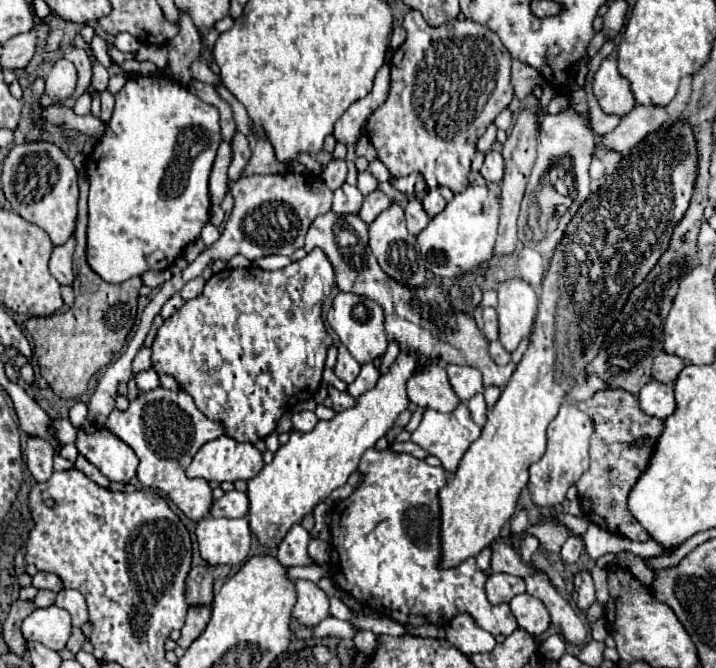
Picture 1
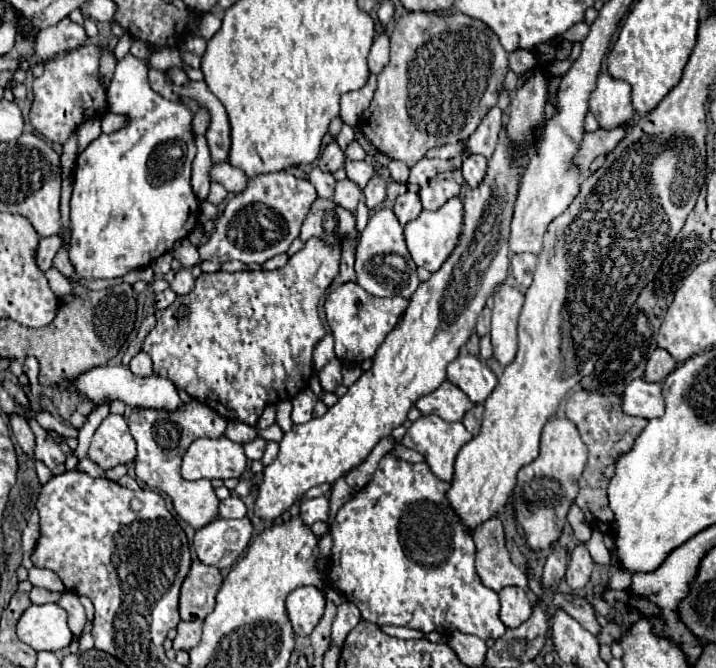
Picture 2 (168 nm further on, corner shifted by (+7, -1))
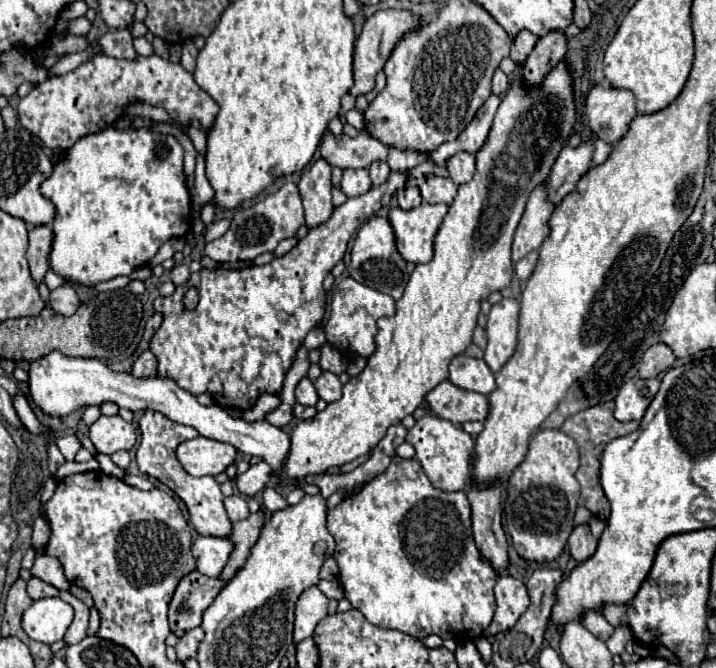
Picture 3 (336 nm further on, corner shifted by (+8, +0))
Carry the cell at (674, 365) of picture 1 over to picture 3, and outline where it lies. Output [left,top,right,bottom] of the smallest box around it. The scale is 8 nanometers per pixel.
[639,342,675,378]

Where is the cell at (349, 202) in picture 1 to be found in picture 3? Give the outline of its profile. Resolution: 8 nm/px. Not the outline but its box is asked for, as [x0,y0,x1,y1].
[341,168,371,198]

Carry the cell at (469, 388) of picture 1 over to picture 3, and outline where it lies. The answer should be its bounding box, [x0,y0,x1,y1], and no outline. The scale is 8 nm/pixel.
[449,354,497,394]

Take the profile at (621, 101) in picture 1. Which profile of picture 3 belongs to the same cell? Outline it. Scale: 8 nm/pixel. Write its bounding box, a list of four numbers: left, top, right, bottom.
[587,84,635,144]

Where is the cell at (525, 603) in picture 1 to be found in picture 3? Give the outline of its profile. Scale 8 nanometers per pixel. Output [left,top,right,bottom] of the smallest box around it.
[485,574,529,636]

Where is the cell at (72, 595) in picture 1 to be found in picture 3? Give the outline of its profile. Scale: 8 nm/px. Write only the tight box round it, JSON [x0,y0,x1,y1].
[61,590,89,646]

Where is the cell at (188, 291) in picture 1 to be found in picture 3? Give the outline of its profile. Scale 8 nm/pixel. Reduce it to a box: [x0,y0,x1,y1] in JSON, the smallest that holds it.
[169,264,189,286]

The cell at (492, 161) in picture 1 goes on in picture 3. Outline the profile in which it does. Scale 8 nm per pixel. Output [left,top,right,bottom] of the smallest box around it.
[445,152,475,186]

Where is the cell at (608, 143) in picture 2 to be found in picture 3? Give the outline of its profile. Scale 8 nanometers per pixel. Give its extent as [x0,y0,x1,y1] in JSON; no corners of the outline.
[547,140,593,206]

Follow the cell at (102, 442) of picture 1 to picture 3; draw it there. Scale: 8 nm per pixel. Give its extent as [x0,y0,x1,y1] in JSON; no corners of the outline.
[89,416,137,454]

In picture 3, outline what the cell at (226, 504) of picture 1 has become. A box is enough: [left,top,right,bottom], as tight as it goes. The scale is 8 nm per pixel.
[225,494,249,522]

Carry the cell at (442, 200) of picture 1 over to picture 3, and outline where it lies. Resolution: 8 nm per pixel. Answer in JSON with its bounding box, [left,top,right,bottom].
[427,176,457,204]

